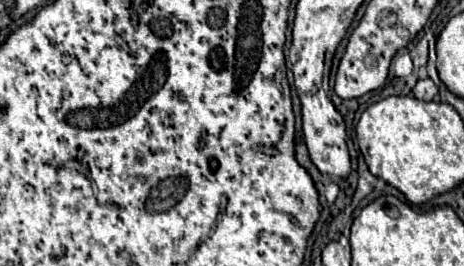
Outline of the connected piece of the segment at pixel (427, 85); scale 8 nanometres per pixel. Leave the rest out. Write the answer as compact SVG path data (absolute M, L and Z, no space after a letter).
M430 77L426 79L420 79L416 85L414 85L414 97L416 99L422 99L422 101L432 101L436 95L438 95L438 87L434 85L434 81Z

